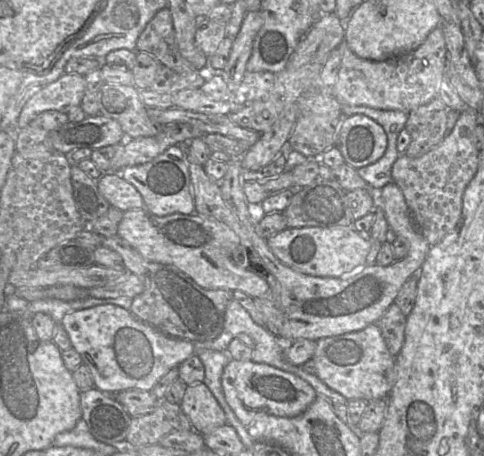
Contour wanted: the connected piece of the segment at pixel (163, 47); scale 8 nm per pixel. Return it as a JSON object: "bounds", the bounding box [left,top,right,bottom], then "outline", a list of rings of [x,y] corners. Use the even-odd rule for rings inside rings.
{"bounds":[137,10,197,75],"outline":[[[159,10],[142,31],[137,51],[153,55],[163,66],[181,75],[197,73],[197,67],[184,58],[177,47],[171,12]]]}

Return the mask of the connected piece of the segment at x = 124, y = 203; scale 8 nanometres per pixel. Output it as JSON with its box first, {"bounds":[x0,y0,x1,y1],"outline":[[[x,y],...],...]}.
{"bounds":[98,174,145,212],"outline":[[[103,174],[98,180],[99,192],[111,207],[123,212],[131,209],[145,209],[145,203],[139,191],[117,174]]]}

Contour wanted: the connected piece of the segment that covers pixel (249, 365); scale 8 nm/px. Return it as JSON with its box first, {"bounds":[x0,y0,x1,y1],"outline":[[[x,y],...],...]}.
{"bounds":[221,359,317,426],"outline":[[[231,359],[224,368],[221,384],[225,400],[244,426],[249,426],[257,412],[292,418],[303,413],[317,398],[316,390],[294,373],[252,360]]]}

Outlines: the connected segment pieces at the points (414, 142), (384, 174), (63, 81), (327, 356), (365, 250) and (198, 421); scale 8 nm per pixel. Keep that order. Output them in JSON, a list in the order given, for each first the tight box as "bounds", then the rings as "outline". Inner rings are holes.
[{"bounds":[404,98,459,157],"outline":[[[435,98],[428,104],[407,113],[407,122],[404,129],[409,132],[411,141],[405,155],[420,157],[435,148],[454,128],[459,115],[458,112],[448,107],[439,98]]]},{"bounds":[357,133,403,190],"outline":[[[389,133],[388,146],[385,154],[374,164],[357,169],[358,174],[373,188],[381,190],[392,183],[392,166],[398,157],[403,154],[397,150],[397,135]]]},{"bounds":[17,73,87,130],"outline":[[[64,73],[56,81],[43,86],[23,106],[17,129],[22,130],[45,111],[67,113],[70,109],[80,106],[87,88],[84,76]]]},{"bounds":[313,323,395,400],"outline":[[[376,323],[359,331],[317,340],[313,359],[316,376],[347,400],[387,398],[394,384],[395,358]]]},{"bounds":[266,226,372,277],"outline":[[[349,226],[286,228],[266,239],[266,243],[282,263],[298,272],[318,277],[353,274],[367,264],[372,245],[369,233],[360,233]]]},{"bounds":[179,382,226,435],"outline":[[[203,382],[188,385],[179,405],[201,435],[226,424],[224,410]]]}]

